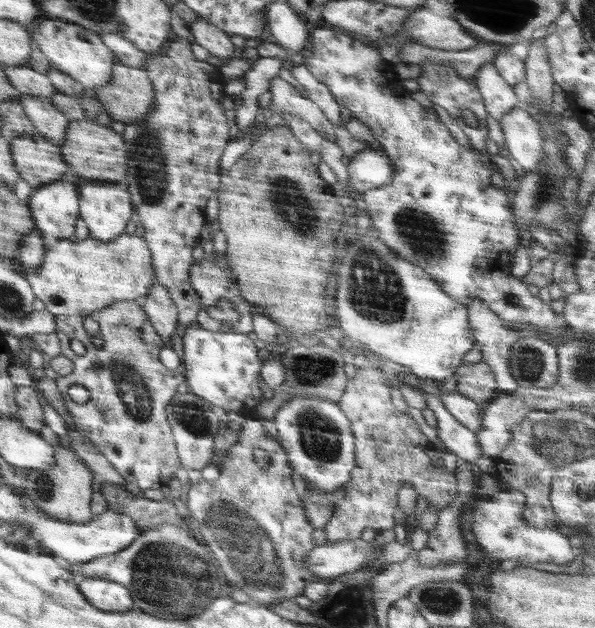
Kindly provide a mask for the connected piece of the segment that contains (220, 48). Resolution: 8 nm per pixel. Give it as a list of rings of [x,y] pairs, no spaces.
[[[201,17],[193,25],[190,25],[191,34],[193,34],[196,43],[205,47],[213,57],[221,59],[227,64],[231,59],[235,58],[235,45],[231,42],[228,34],[210,25]]]

